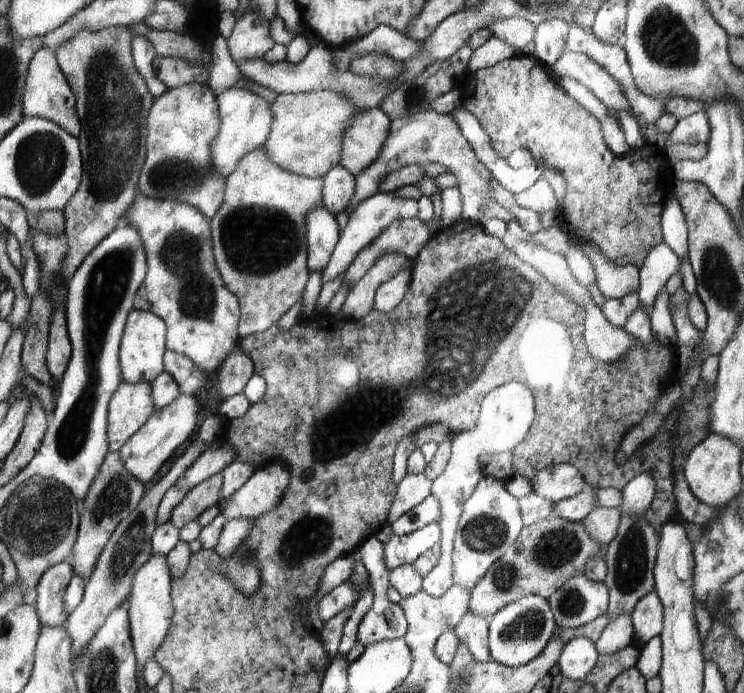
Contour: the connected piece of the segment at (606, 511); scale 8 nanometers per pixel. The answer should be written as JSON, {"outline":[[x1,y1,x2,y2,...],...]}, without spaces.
{"outline":[[596,507,582,524,600,544,609,545,619,532,619,522,622,518,619,508]]}

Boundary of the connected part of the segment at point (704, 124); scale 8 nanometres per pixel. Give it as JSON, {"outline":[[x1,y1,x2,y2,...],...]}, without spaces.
{"outline":[[698,112,681,118,676,126,668,133,667,143,664,147,678,142,688,144,708,144,711,135,711,128,708,122,707,113]]}

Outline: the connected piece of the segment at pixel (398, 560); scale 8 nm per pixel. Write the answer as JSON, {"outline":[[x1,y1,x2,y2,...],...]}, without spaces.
{"outline":[[432,522,420,527,406,536,390,534,388,542,384,542,383,553,389,571,404,564,413,564,421,554,430,550,441,536,438,523]]}

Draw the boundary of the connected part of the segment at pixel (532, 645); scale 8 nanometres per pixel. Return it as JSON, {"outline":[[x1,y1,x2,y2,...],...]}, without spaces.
{"outline":[[540,595,523,596,507,604,489,621,491,660,509,667,523,667,544,651,556,630,548,601]]}

